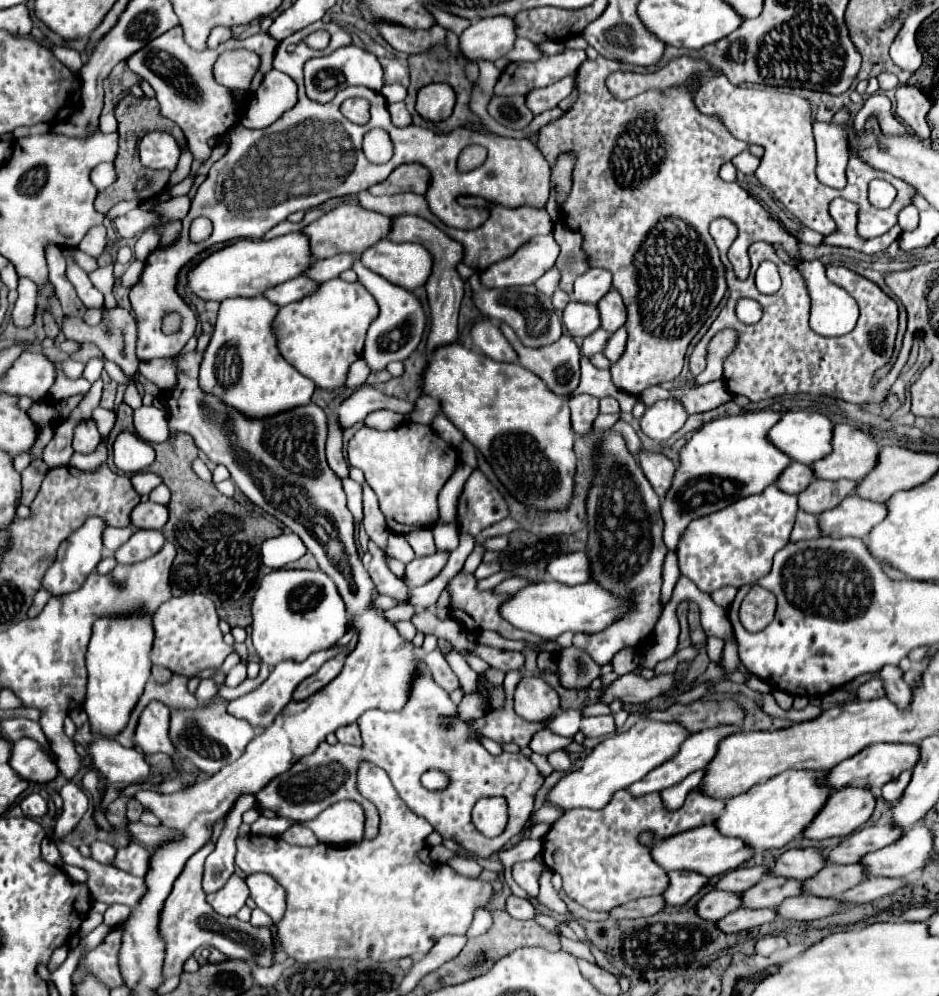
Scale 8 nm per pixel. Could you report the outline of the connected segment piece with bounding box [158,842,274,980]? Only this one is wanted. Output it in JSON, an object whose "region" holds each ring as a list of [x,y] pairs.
{"region":[[[214,842],[204,844],[184,866],[182,874],[176,878],[174,888],[170,896],[164,902],[164,908],[160,912],[160,924],[158,932],[160,938],[166,944],[166,956],[164,956],[164,980],[172,976],[180,976],[184,972],[184,962],[194,954],[196,948],[210,944],[218,948],[228,958],[242,958],[256,962],[260,966],[272,964],[272,934],[268,928],[254,928],[248,922],[240,922],[238,918],[222,918],[220,914],[214,914],[214,910],[206,902],[206,894],[200,886],[202,880],[202,866],[206,856],[214,850]]]}

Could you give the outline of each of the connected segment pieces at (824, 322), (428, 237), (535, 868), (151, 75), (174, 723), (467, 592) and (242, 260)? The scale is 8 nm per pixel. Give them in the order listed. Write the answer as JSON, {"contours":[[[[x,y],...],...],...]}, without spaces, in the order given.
{"contours":[[[[812,260],[812,262],[802,262],[798,266],[804,282],[806,282],[806,288],[808,288],[808,294],[812,298],[812,310],[810,310],[810,326],[820,334],[820,336],[844,336],[848,334],[854,326],[856,326],[856,320],[858,320],[858,304],[856,300],[846,292],[842,290],[840,286],[832,284],[826,274],[824,274],[824,264],[820,260]]],[[[410,214],[392,216],[390,218],[390,234],[386,238],[394,240],[394,242],[420,242],[434,256],[432,274],[426,282],[428,306],[430,306],[430,332],[428,332],[428,342],[426,342],[428,354],[440,346],[448,346],[448,344],[456,342],[456,338],[458,338],[458,310],[460,310],[460,302],[464,296],[464,280],[458,276],[458,272],[454,268],[462,260],[462,246],[458,242],[454,242],[452,238],[448,238],[442,230],[438,230],[428,220],[424,220],[420,216],[410,216]]],[[[530,860],[530,862],[516,862],[512,866],[512,876],[516,880],[516,884],[528,892],[530,898],[536,898],[538,894],[538,880],[544,872],[544,866],[536,860]]],[[[178,26],[178,28],[168,30],[162,36],[154,38],[142,50],[138,50],[130,58],[126,58],[126,64],[140,78],[148,80],[148,84],[156,92],[156,100],[160,102],[162,116],[174,120],[182,128],[182,132],[188,140],[188,146],[192,150],[192,156],[204,162],[210,156],[210,148],[208,148],[206,140],[212,136],[226,134],[226,130],[230,130],[230,126],[234,126],[238,122],[238,118],[228,118],[228,116],[236,110],[236,98],[240,94],[226,90],[224,86],[220,86],[212,78],[212,66],[214,66],[216,58],[222,52],[236,50],[236,48],[246,48],[250,52],[258,54],[260,56],[260,68],[258,68],[256,76],[252,78],[252,88],[250,88],[250,92],[254,92],[260,86],[264,72],[268,72],[272,66],[272,56],[274,56],[276,46],[278,46],[278,42],[274,38],[270,38],[270,34],[260,32],[260,34],[246,38],[246,40],[228,40],[212,52],[196,52],[184,42],[182,28]]],[[[222,696],[210,698],[204,706],[196,708],[174,708],[170,712],[170,740],[178,754],[192,762],[198,770],[206,774],[216,774],[230,762],[238,760],[244,754],[248,742],[256,736],[250,722],[242,718],[234,718],[228,710],[228,700]]],[[[458,574],[450,580],[448,590],[452,594],[452,616],[462,624],[462,612],[472,616],[480,630],[496,630],[510,640],[530,640],[542,644],[544,640],[534,638],[522,630],[514,630],[506,620],[498,616],[502,598],[492,592],[476,590],[476,578],[472,574]]],[[[302,232],[278,236],[272,240],[236,240],[216,252],[212,252],[202,262],[194,264],[186,272],[188,288],[202,300],[222,302],[226,298],[252,298],[260,296],[264,290],[300,276],[310,264],[308,238]]]]}

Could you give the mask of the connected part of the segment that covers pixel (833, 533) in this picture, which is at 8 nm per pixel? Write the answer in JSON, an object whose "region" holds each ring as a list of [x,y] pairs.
{"region":[[[848,496],[836,508],[826,510],[818,516],[818,528],[822,536],[830,538],[866,538],[870,530],[886,518],[882,504]]]}

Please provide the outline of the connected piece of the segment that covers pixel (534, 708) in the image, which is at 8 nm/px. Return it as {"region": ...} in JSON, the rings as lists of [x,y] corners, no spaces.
{"region":[[[522,678],[514,690],[514,712],[528,722],[546,722],[560,710],[560,698],[542,678]]]}

